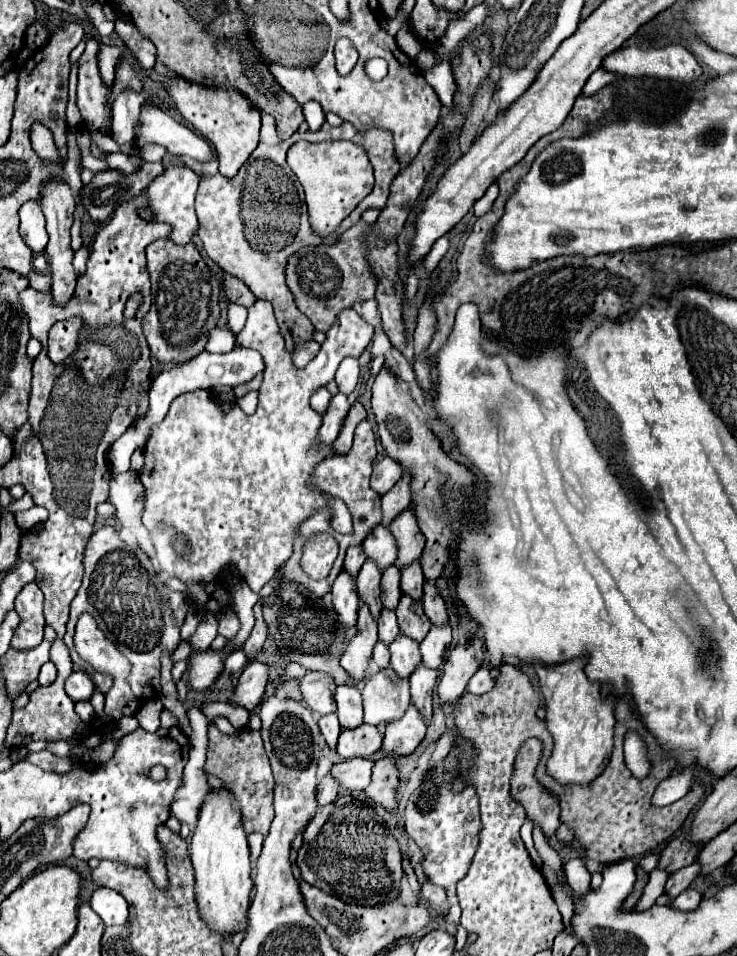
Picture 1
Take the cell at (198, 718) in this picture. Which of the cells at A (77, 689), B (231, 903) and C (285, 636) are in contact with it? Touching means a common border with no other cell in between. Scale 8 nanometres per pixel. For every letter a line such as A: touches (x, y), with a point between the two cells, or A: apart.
A: apart
B: touches (199, 807)
C: apart

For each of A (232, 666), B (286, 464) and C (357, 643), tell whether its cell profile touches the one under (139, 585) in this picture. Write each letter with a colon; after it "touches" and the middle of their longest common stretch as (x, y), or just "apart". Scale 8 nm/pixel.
A: apart
B: touches (158, 569)
C: apart

